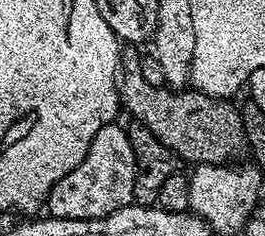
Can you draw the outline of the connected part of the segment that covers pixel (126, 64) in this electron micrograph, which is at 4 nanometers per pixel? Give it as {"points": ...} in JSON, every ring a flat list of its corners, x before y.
{"points":[[134,45,125,46,122,50,118,85,118,98,121,108,126,110,143,125,151,135,154,135,165,150,176,153,180,158,190,162,190,165,199,163,218,164,233,162,246,149,246,134,243,133,243,121,239,108,230,104,229,100,212,98,202,91,193,89,159,88,150,85,143,79,142,55]]}

